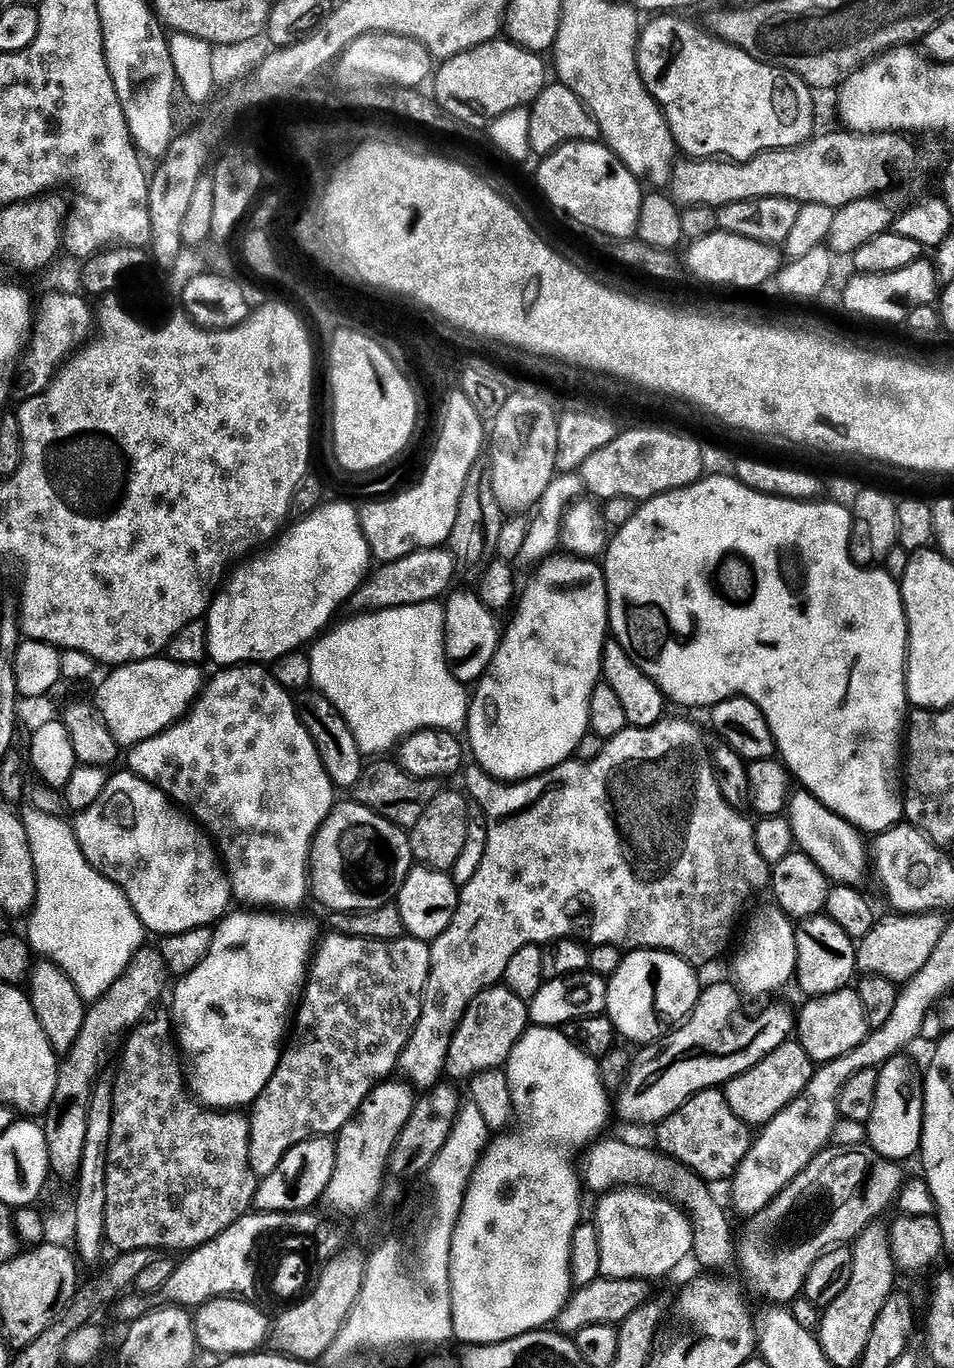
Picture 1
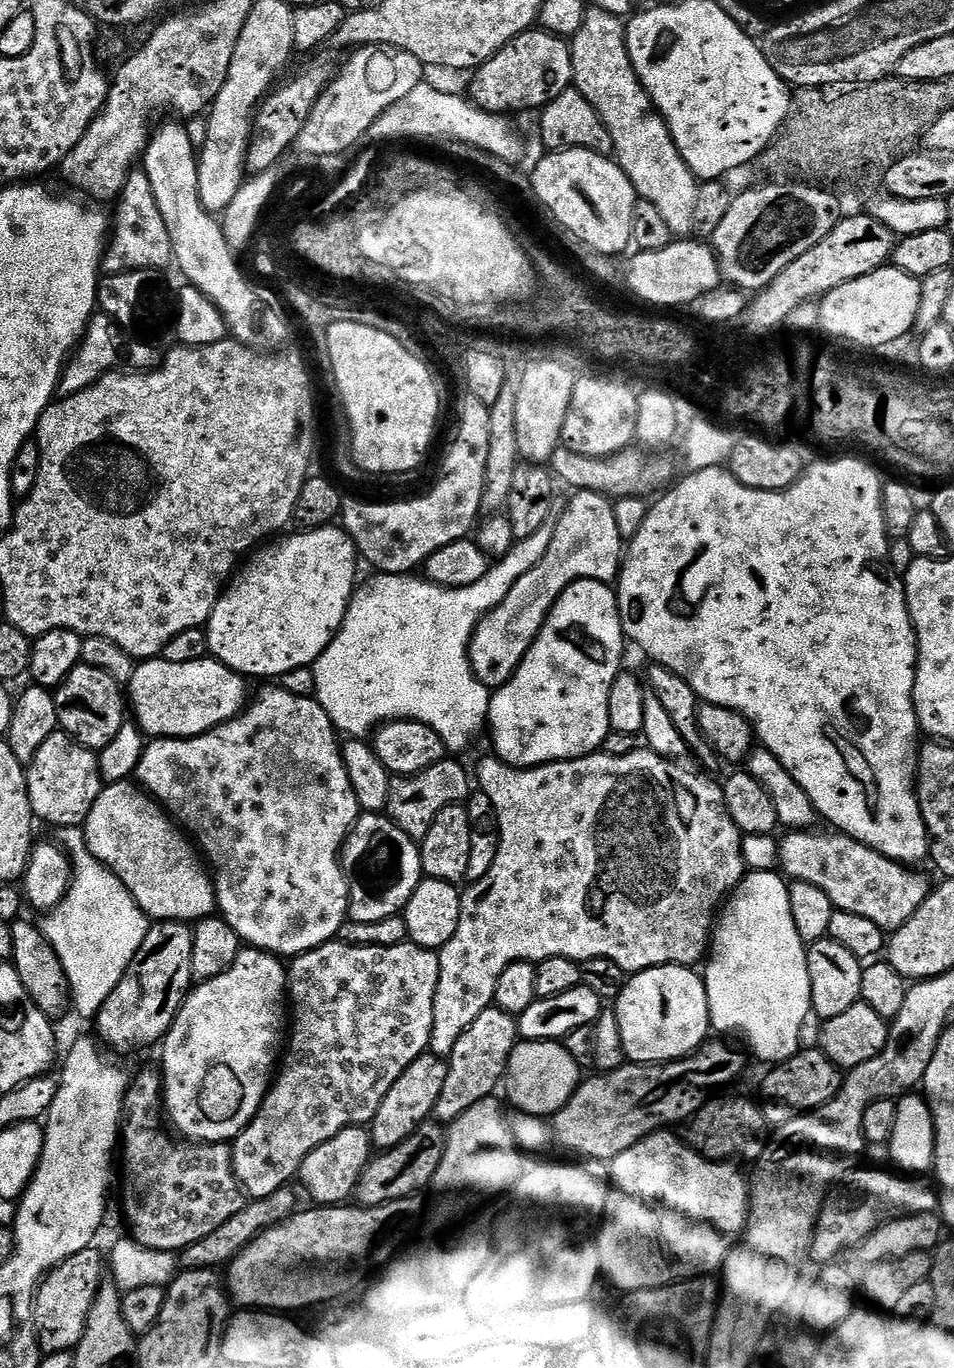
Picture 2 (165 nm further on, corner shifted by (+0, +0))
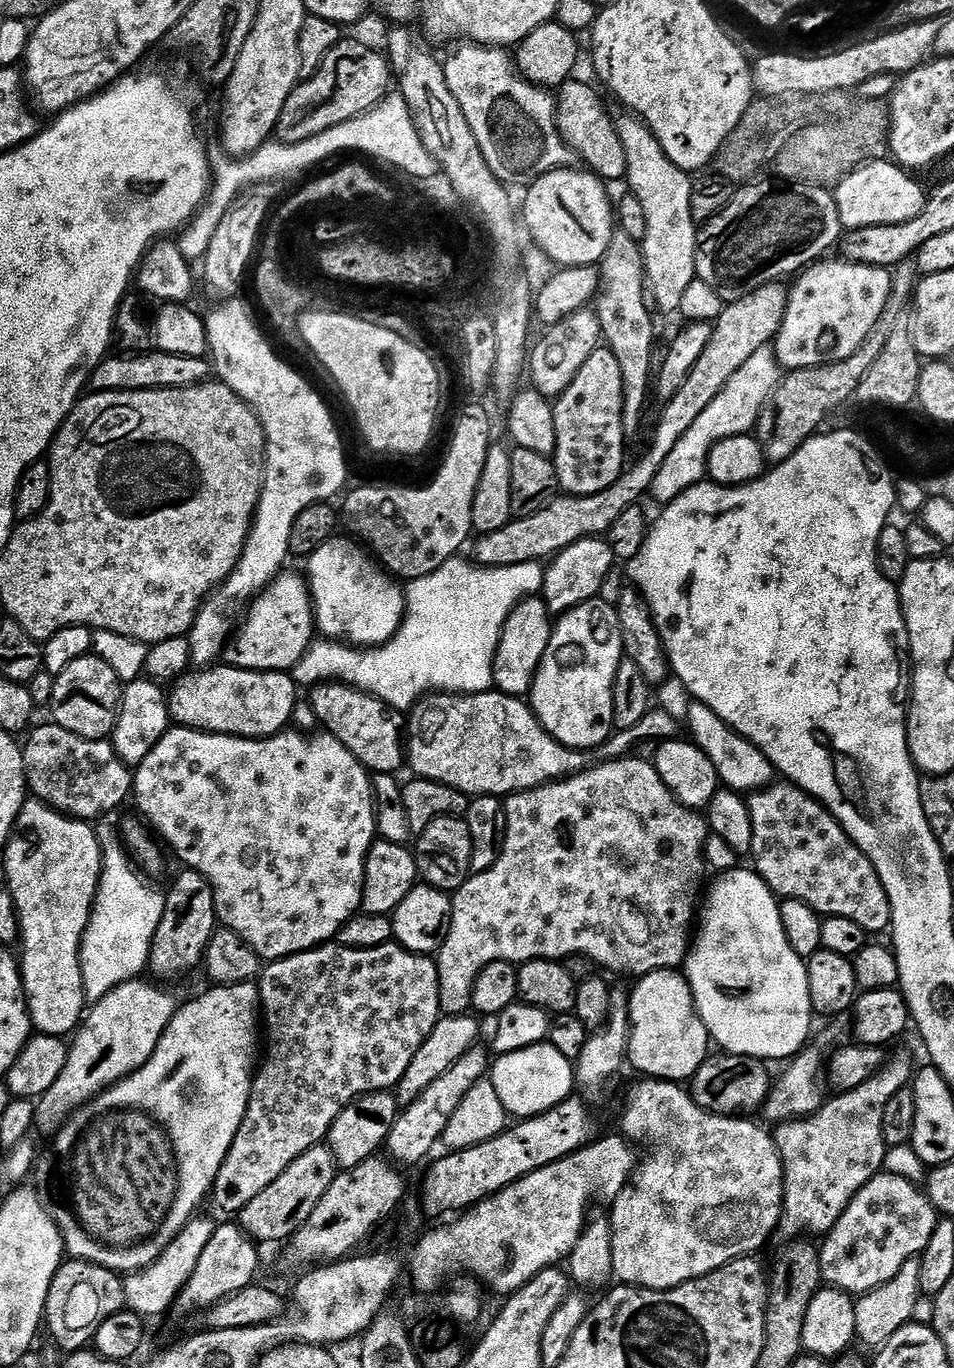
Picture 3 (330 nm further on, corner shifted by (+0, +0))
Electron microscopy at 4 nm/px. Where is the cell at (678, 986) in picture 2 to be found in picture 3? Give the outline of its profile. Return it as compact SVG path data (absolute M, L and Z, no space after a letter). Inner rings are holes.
M663 968L657 972L645 972L635 983L636 989L631 989L628 1000L628 1017L632 1023L632 1033L628 1039L627 1063L631 1067L633 1064L641 1072L639 1075L644 1078L673 1082L691 1081L692 1075L703 1066L710 1055L710 1037L696 1009L688 977L683 971Z

